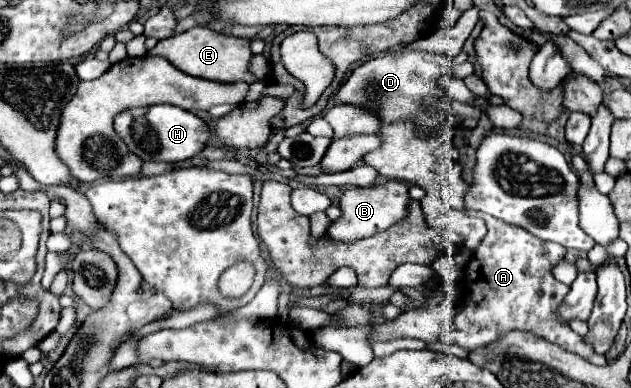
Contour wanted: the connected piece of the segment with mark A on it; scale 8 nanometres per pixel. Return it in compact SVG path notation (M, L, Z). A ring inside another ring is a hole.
M481 212L469 214L485 220L487 236L479 242L473 258L463 272L463 306L459 308L459 316L465 318L465 328L453 328L453 332L449 332L449 342L463 346L465 350L473 350L495 342L511 328L521 328L575 354L581 354L595 366L607 364L607 358L591 352L591 346L587 346L579 334L575 334L563 320L559 320L557 308L567 296L569 286L557 282L551 276L551 268L555 262L565 258L565 248L559 244L543 242L529 232L523 232L523 228L503 224L493 216Z

